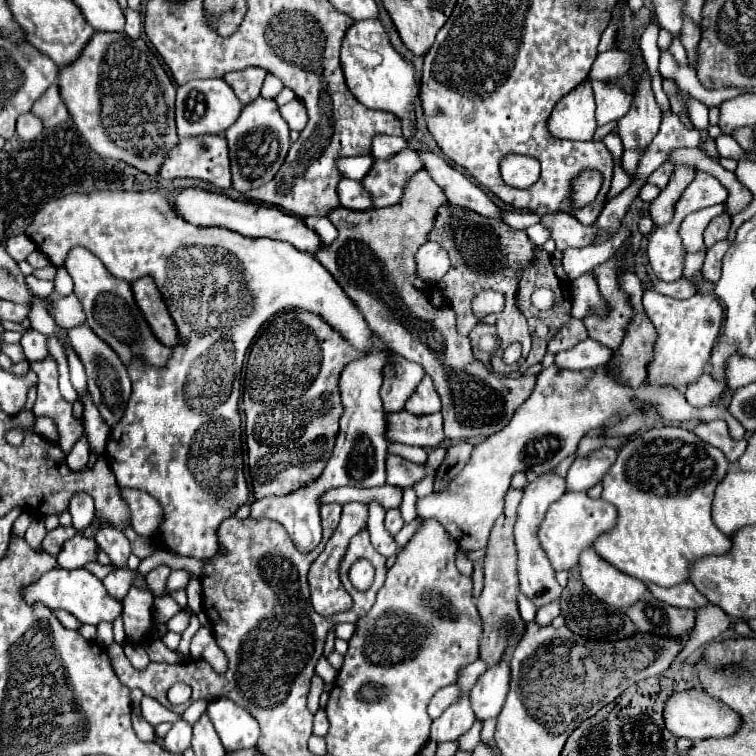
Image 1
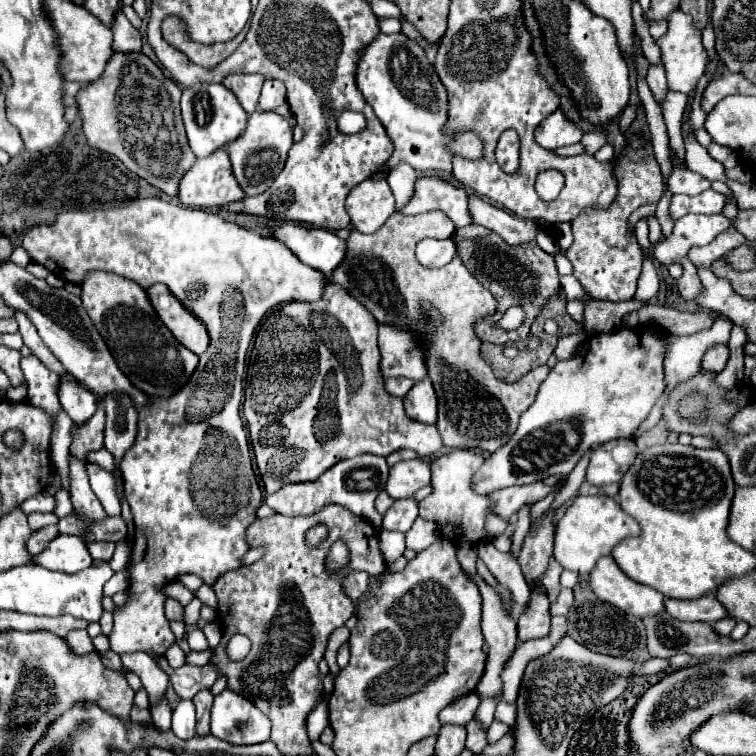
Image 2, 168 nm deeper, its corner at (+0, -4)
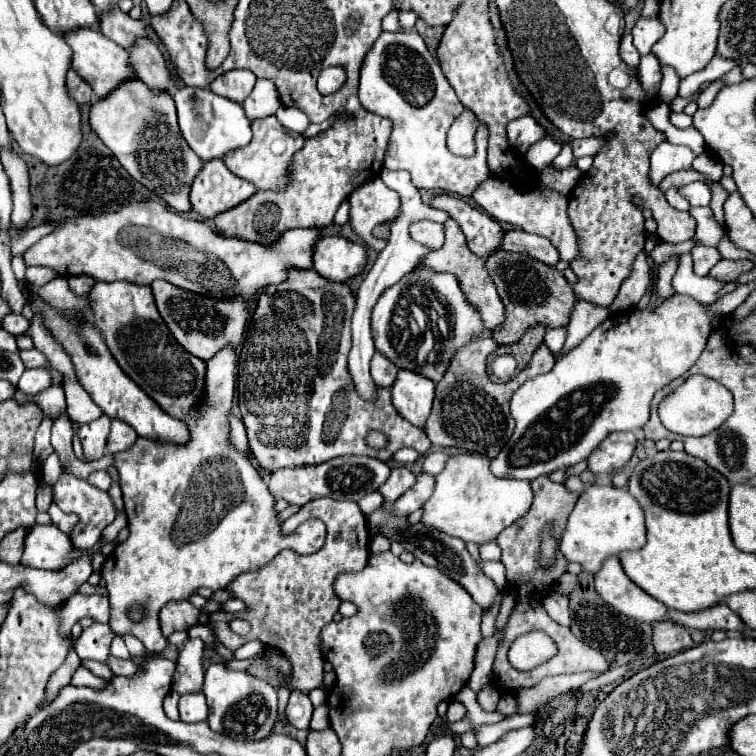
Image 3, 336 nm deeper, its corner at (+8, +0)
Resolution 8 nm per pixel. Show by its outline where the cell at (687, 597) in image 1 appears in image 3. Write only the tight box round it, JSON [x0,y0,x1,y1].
[668,604,744,632]

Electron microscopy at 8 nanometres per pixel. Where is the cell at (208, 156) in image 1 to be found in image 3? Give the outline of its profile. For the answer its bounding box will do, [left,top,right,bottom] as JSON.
[190,160,256,218]

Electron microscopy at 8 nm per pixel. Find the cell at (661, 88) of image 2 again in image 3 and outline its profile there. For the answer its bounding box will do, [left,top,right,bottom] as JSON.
[632,18,664,56]

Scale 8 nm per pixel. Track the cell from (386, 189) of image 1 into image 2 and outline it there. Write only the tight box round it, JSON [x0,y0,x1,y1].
[404,176,474,228]

